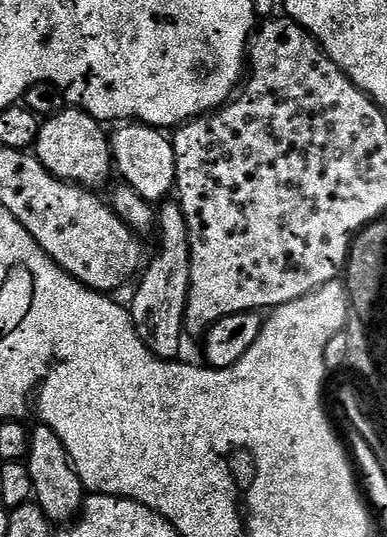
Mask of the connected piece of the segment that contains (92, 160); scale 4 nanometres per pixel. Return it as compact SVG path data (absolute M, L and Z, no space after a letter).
M65 107L56 116L49 116L41 124L40 134L34 146L34 155L60 181L71 181L86 189L99 190L99 185L109 184L108 176L113 176L112 142L109 134L104 134L105 126L95 121L89 113L75 107Z

